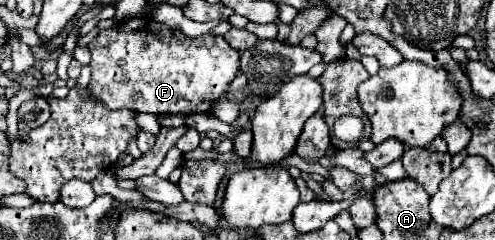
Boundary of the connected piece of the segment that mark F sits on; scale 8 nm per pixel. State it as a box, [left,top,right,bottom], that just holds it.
[88,18,240,116]

